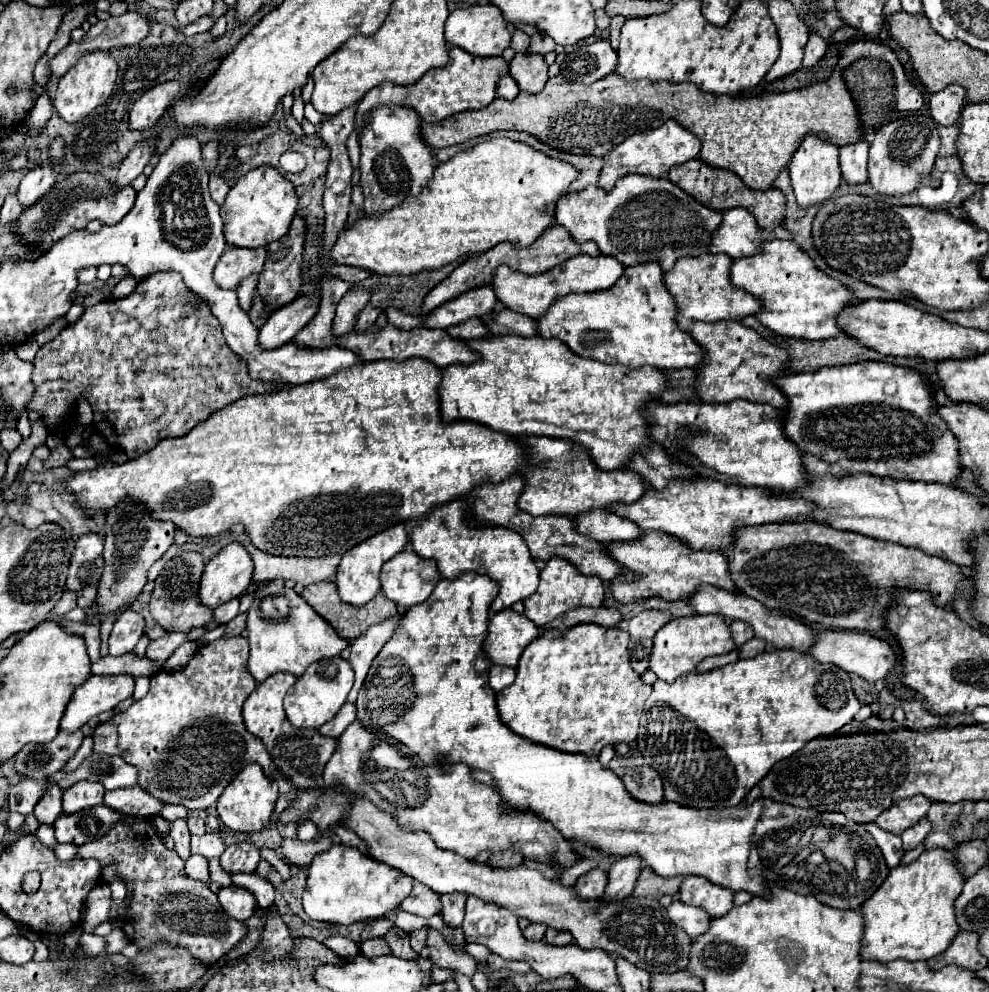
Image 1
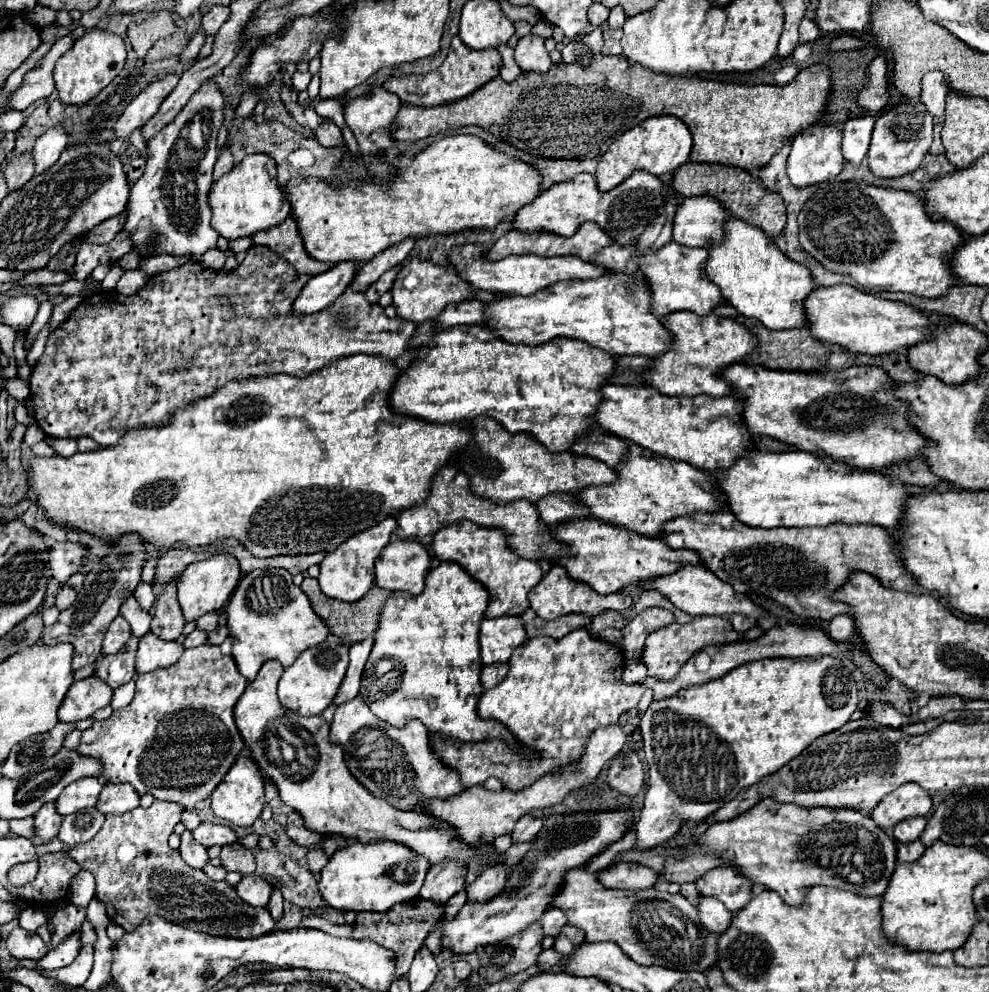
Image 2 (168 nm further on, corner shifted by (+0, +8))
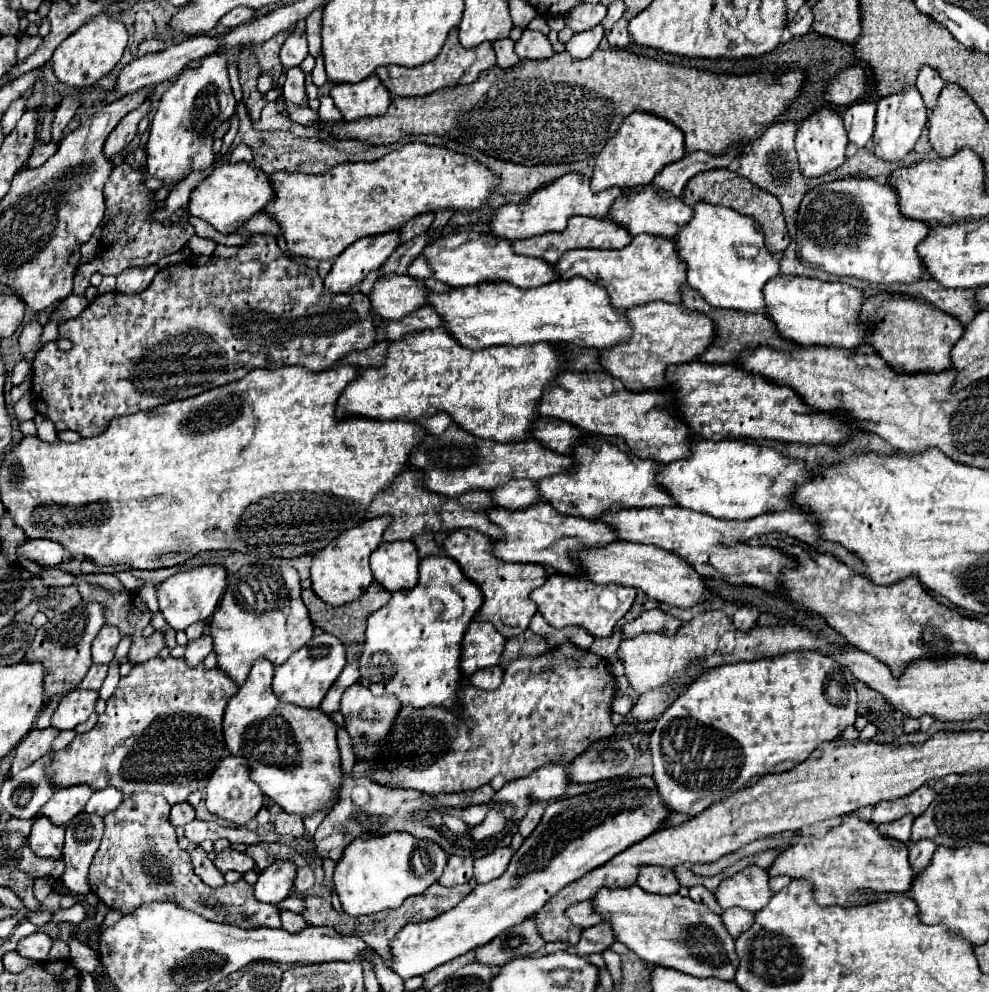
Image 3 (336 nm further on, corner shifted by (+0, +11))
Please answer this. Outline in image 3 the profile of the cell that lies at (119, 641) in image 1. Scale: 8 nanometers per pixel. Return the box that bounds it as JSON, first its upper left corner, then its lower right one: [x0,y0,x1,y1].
[91,625,121,665]

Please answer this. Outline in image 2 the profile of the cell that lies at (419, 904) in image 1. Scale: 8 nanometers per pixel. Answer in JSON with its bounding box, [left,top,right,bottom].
[419,864,467,906]

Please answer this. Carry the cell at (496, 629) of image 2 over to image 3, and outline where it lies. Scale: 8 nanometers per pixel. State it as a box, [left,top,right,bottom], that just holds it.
[461,621,505,677]

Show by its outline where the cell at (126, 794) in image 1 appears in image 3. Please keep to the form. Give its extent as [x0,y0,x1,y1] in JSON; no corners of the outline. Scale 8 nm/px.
[85,789,123,815]

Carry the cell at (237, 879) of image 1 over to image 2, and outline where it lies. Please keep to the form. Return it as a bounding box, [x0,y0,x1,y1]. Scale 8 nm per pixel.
[267,888,283,920]

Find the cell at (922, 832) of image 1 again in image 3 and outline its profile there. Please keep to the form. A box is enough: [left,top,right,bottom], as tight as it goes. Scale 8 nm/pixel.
[879,815,913,843]

